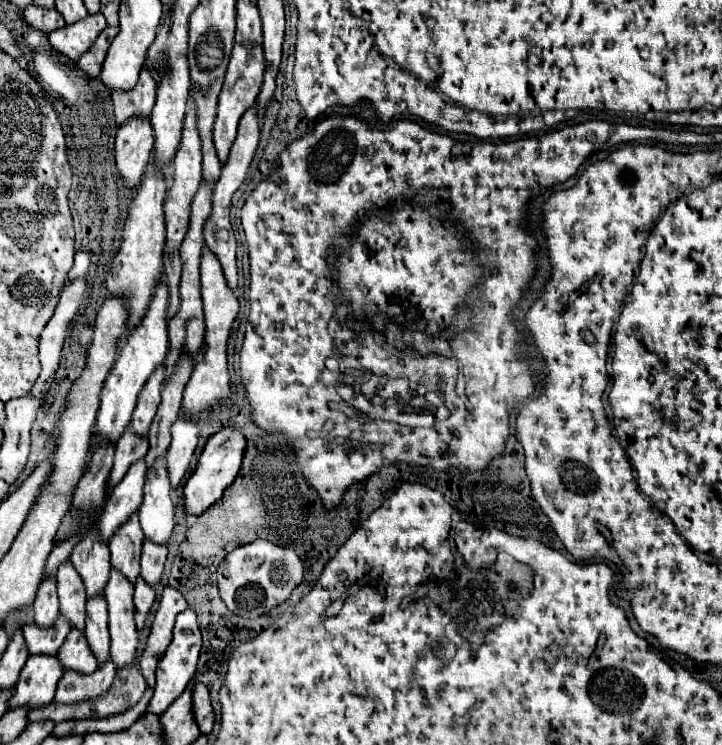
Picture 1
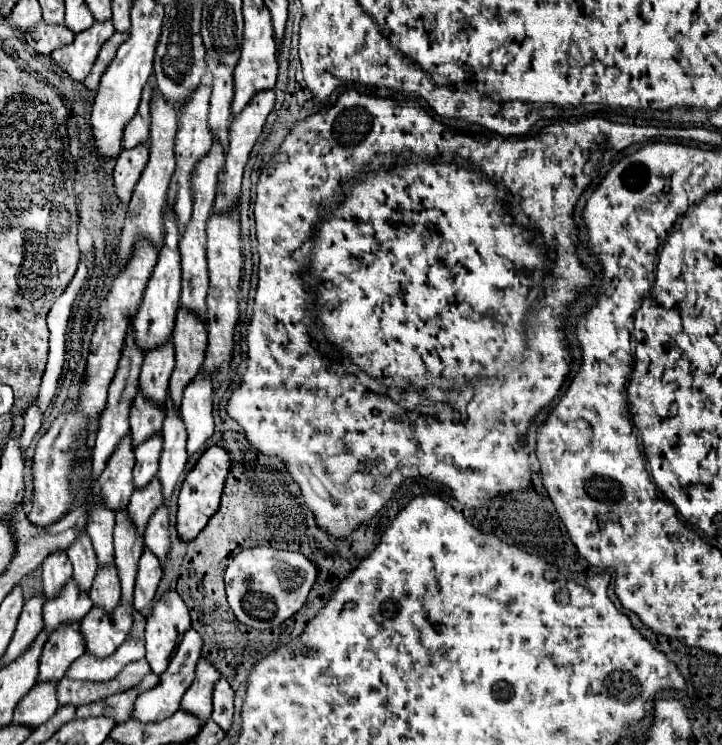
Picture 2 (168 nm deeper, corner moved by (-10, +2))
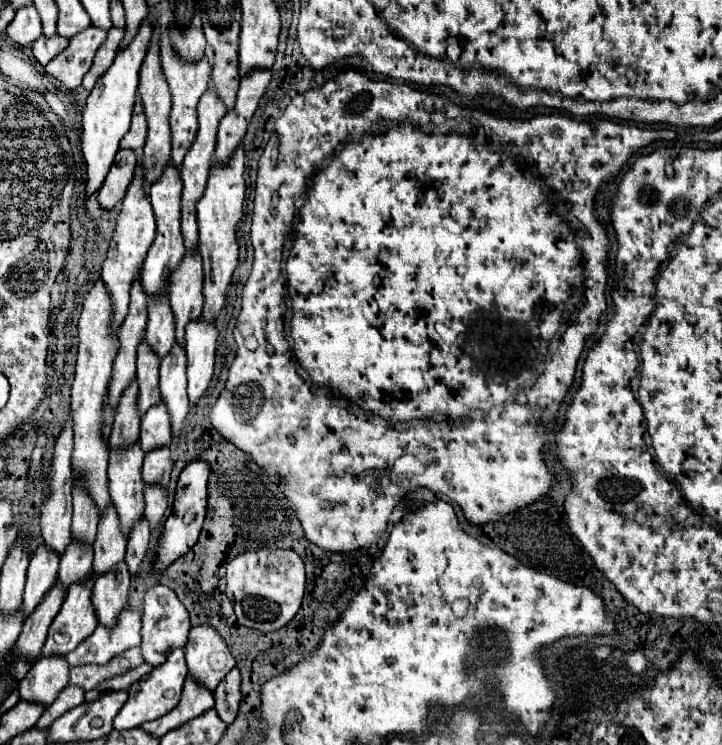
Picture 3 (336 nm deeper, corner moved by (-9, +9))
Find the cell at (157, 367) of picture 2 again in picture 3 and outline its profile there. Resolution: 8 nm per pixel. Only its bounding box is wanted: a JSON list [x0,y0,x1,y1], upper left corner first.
[145,297,175,359]

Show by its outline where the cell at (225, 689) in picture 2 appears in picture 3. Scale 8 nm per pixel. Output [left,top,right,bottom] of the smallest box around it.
[213,667,241,725]

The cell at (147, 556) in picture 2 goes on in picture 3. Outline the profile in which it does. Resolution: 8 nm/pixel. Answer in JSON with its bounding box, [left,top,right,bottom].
[125,521,149,575]

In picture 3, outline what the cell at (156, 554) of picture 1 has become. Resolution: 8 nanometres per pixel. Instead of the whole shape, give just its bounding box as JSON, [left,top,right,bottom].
[143,485,167,529]

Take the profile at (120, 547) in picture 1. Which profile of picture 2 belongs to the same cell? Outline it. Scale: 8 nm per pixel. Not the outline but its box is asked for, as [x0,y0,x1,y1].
[128,476,164,534]

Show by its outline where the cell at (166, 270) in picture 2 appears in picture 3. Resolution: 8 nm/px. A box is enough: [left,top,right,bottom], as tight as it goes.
[141,163,185,299]

